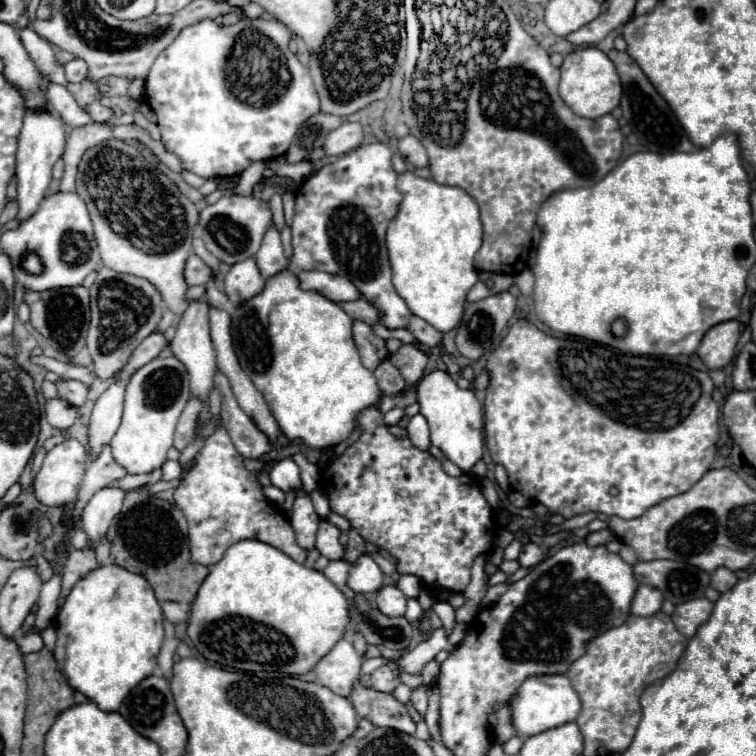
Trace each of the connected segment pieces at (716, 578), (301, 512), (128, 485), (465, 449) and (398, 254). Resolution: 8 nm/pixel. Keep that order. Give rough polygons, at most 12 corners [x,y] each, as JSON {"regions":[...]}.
{"regions":[[[719,567],[711,573],[711,587],[719,593],[737,583],[735,573]],[[309,495],[293,501],[291,525],[297,543],[313,551],[311,531],[317,531],[319,515]],[[162,469],[140,475],[126,475],[109,487],[129,491],[162,478]],[[445,371],[415,387],[431,445],[469,473],[483,455],[483,407]],[[399,175],[393,285],[437,331],[479,281],[479,207]]]}

